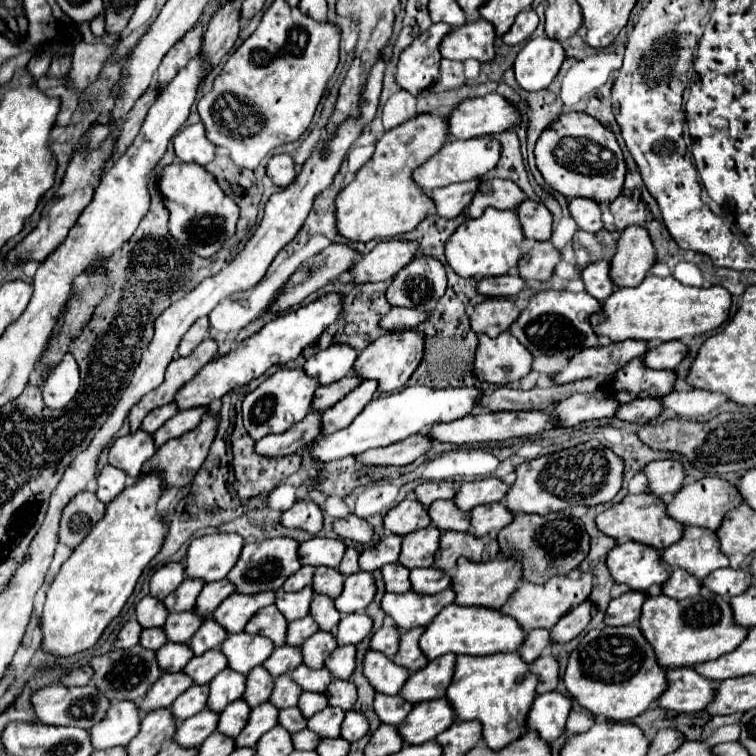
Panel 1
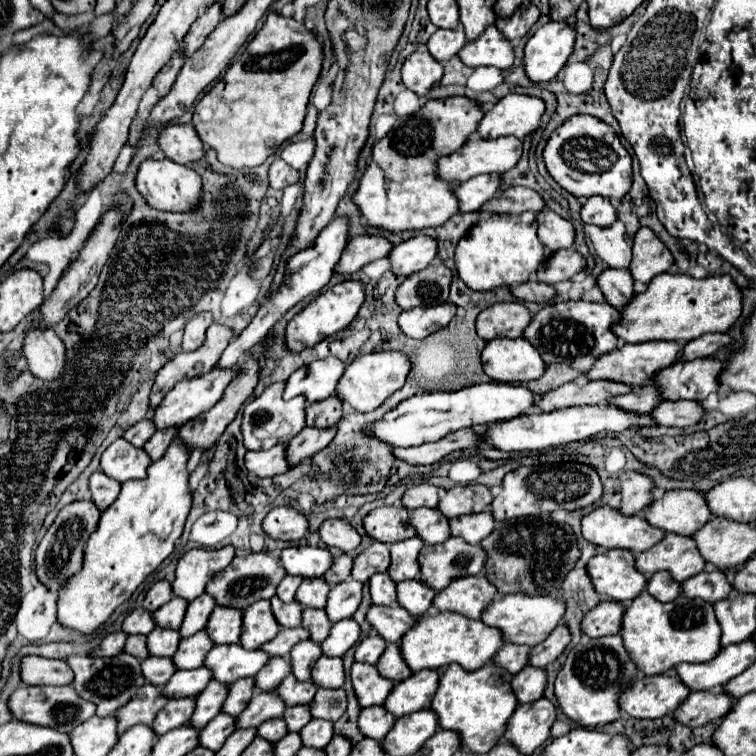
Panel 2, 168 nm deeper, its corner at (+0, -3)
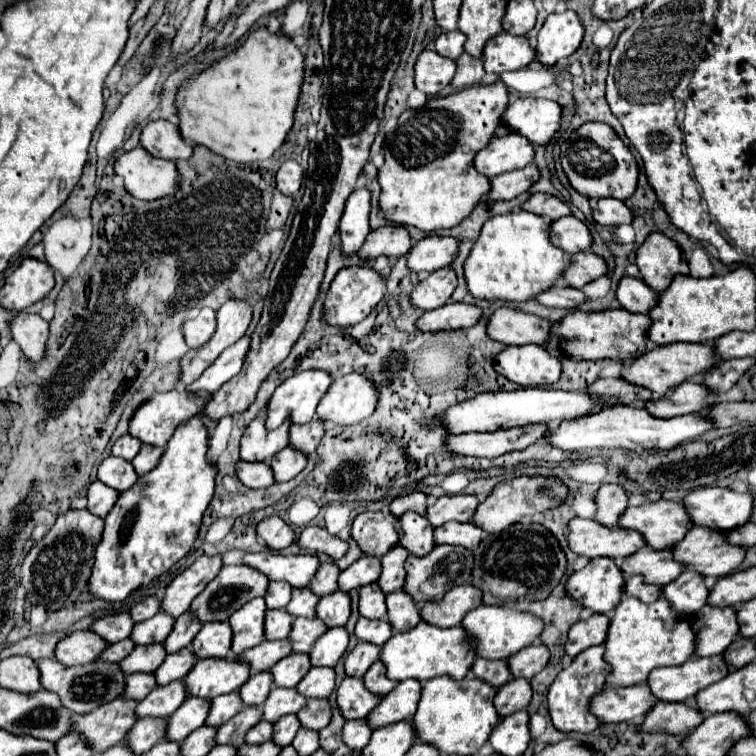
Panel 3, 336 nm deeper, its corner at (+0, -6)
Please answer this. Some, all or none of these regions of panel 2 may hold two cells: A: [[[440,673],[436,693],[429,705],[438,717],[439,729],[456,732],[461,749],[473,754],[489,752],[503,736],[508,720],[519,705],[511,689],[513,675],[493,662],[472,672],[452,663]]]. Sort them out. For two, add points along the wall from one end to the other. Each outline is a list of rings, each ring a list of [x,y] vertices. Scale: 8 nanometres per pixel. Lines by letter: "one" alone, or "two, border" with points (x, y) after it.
A: one

